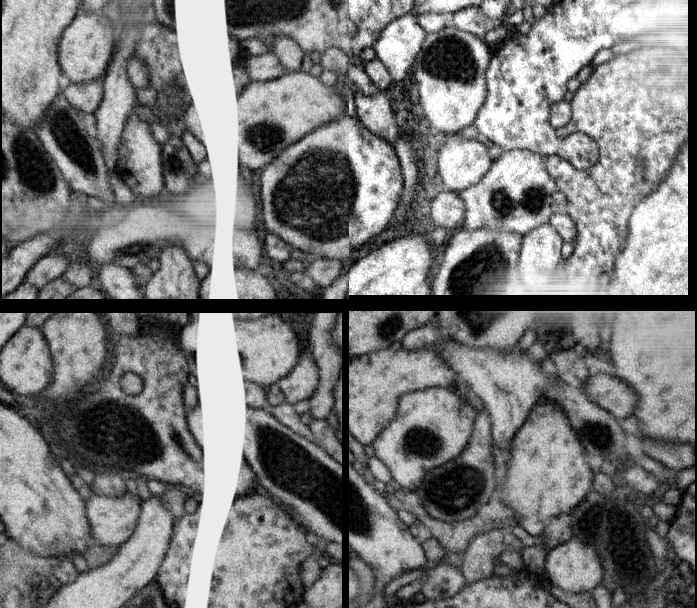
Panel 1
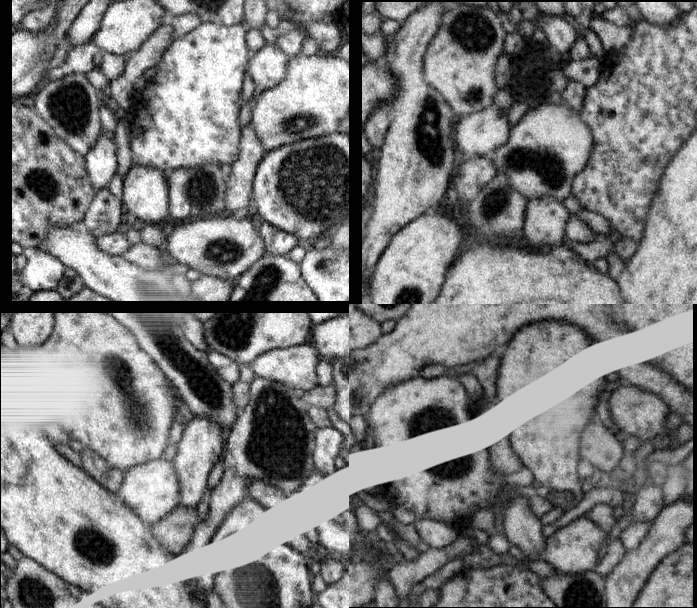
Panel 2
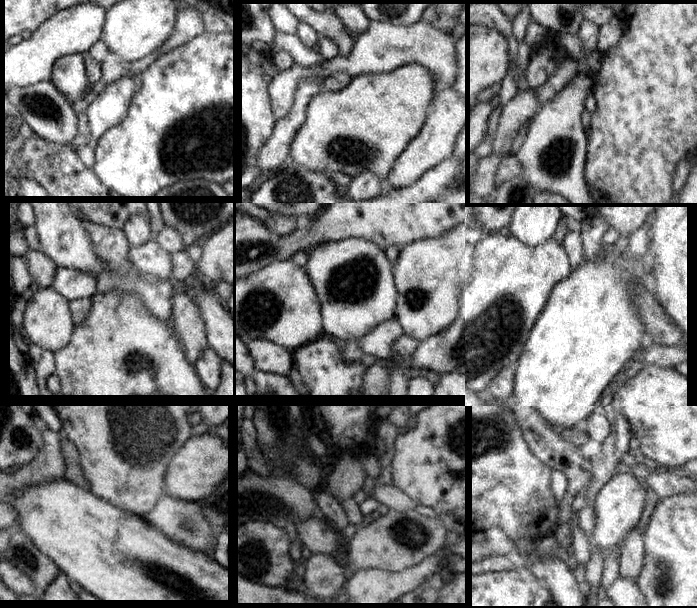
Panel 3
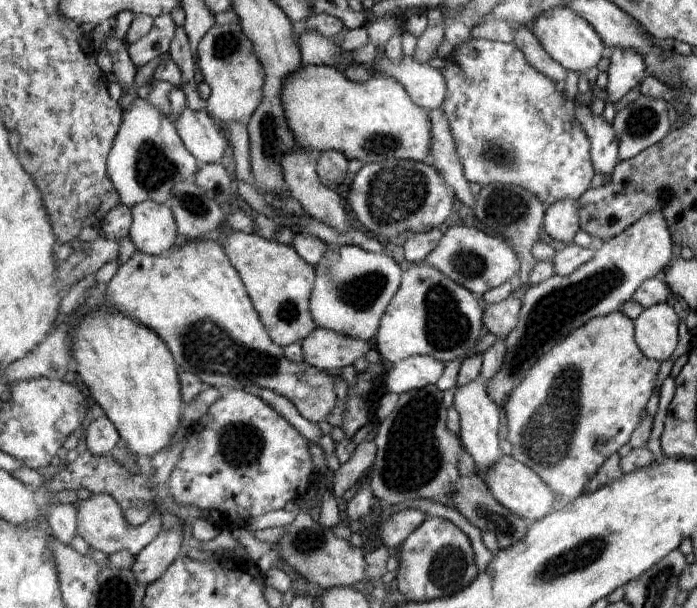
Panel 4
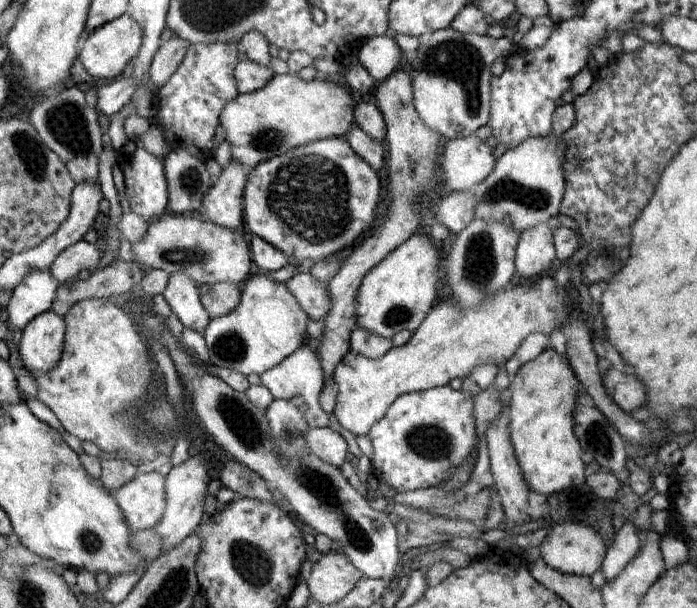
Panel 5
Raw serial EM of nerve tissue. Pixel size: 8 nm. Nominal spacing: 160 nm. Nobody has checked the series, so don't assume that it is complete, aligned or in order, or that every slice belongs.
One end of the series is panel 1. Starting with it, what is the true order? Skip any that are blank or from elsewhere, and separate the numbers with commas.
1, 5, 2, 4, 3

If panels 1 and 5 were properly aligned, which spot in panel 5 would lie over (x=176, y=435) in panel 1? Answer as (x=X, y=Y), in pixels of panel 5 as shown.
(x=202, y=426)

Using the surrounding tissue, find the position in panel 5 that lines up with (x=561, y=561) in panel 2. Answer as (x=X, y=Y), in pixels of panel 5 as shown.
(x=562, y=554)

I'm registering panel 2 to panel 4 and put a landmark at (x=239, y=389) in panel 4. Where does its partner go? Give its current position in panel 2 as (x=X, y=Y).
(x=445, y=372)

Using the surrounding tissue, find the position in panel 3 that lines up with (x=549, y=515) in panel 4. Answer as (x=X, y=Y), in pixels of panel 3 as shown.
(x=143, y=507)

